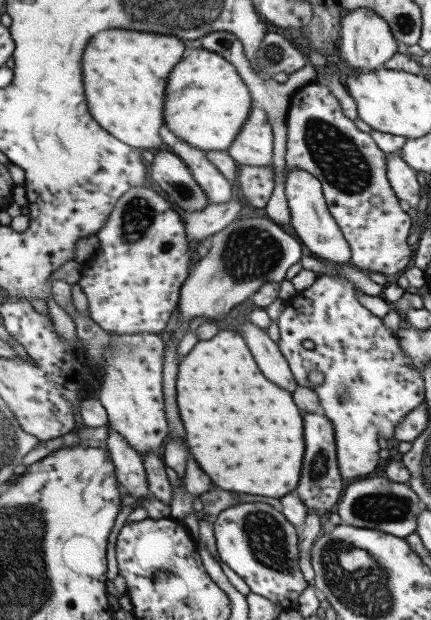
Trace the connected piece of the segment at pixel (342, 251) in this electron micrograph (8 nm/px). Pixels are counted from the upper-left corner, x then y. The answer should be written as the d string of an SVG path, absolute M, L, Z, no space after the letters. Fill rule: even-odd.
M292 168L285 175L285 198L287 210L289 210L289 224L293 232L301 241L306 254L319 260L328 260L335 265L343 266L350 262L350 249L333 217L327 212L321 184L311 174L301 171L300 168Z

